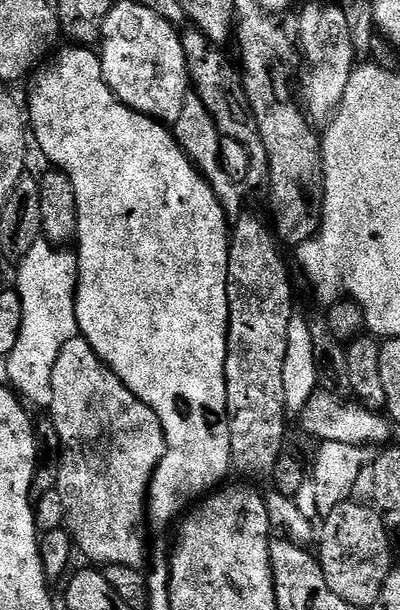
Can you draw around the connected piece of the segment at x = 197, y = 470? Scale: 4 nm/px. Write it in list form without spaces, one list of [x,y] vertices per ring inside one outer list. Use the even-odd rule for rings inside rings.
[[[68,46],[64,53],[53,62],[49,68],[41,67],[35,73],[34,79],[31,81],[32,93],[26,100],[26,109],[28,119],[31,121],[31,135],[34,137],[34,144],[37,148],[40,147],[44,151],[44,156],[48,160],[53,160],[57,169],[63,170],[68,177],[74,182],[74,192],[78,198],[78,230],[76,231],[78,245],[78,255],[76,258],[76,326],[79,335],[84,337],[86,342],[90,342],[92,349],[98,354],[98,358],[102,358],[102,362],[108,365],[110,370],[114,370],[114,374],[118,374],[121,380],[128,389],[142,402],[146,402],[148,406],[156,414],[164,426],[164,437],[168,442],[168,451],[164,453],[162,462],[156,467],[156,472],[152,476],[152,485],[148,488],[148,510],[147,515],[156,524],[168,524],[171,520],[179,521],[197,502],[205,499],[213,490],[219,489],[225,483],[224,480],[228,476],[228,472],[233,471],[232,467],[232,420],[228,417],[228,395],[226,394],[226,358],[228,357],[228,323],[230,322],[230,302],[228,301],[228,245],[230,243],[230,218],[224,213],[224,208],[221,206],[218,198],[214,194],[212,185],[208,183],[208,179],[204,177],[203,172],[192,163],[192,159],[184,152],[182,146],[176,140],[173,129],[167,123],[155,120],[153,116],[144,116],[141,112],[135,112],[133,108],[127,108],[123,102],[110,90],[110,86],[104,77],[104,70],[99,55],[91,47],[88,46]]]

